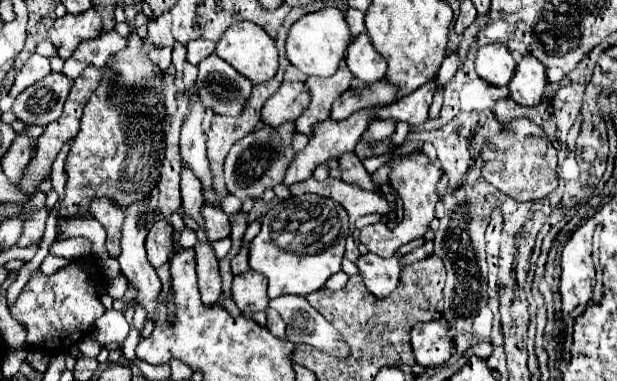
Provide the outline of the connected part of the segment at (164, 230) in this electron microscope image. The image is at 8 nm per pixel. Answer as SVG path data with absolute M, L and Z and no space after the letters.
M155 220L155 224L147 234L145 248L147 248L147 260L155 268L165 264L173 256L173 226L165 220Z

